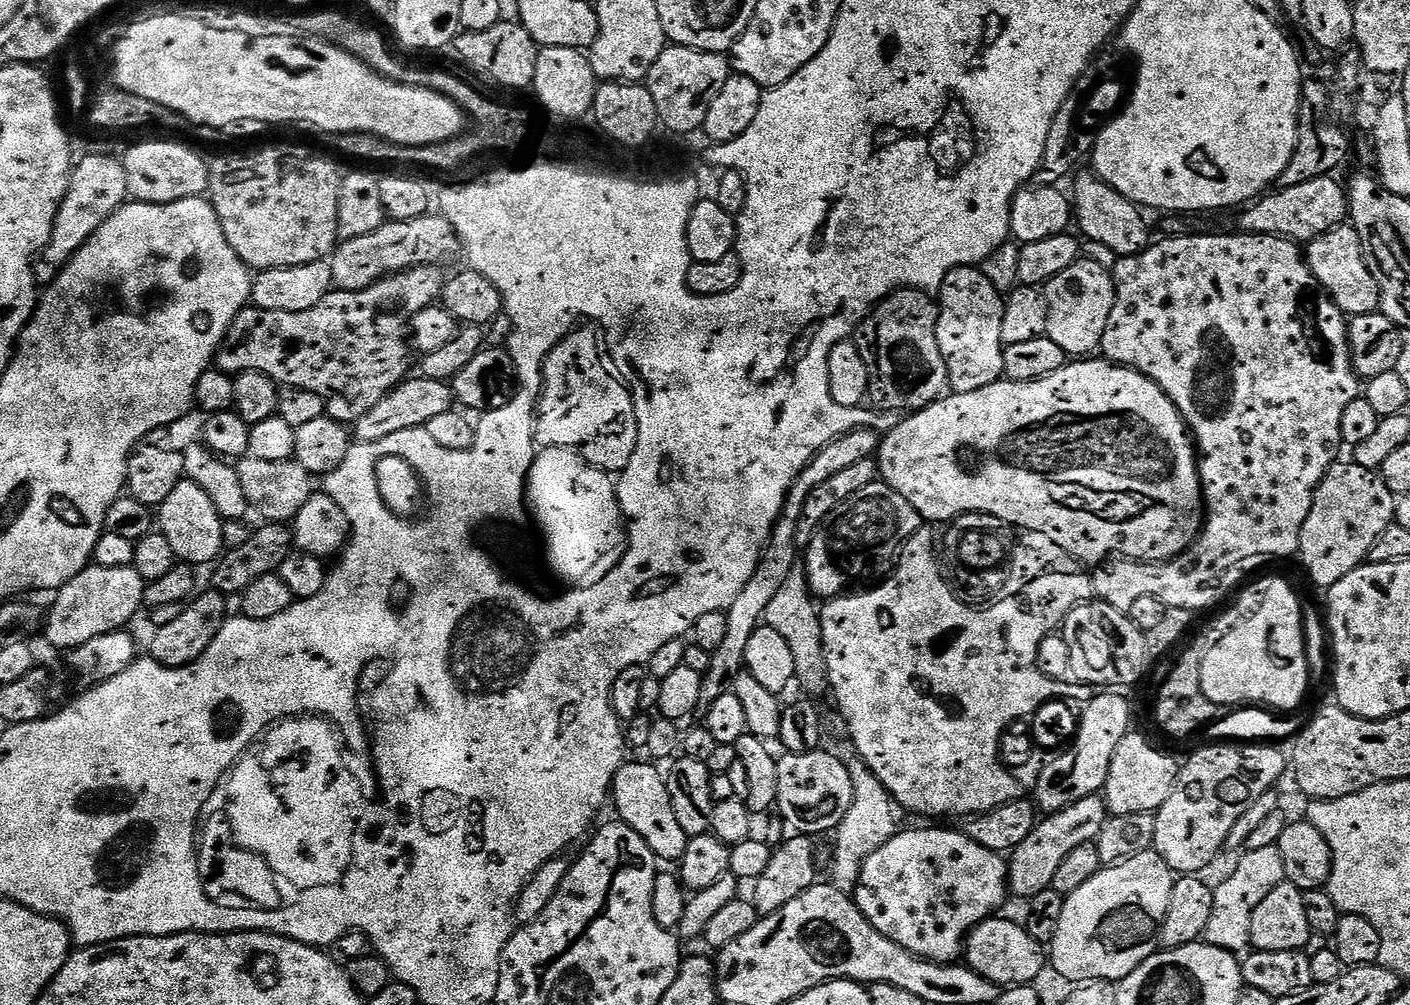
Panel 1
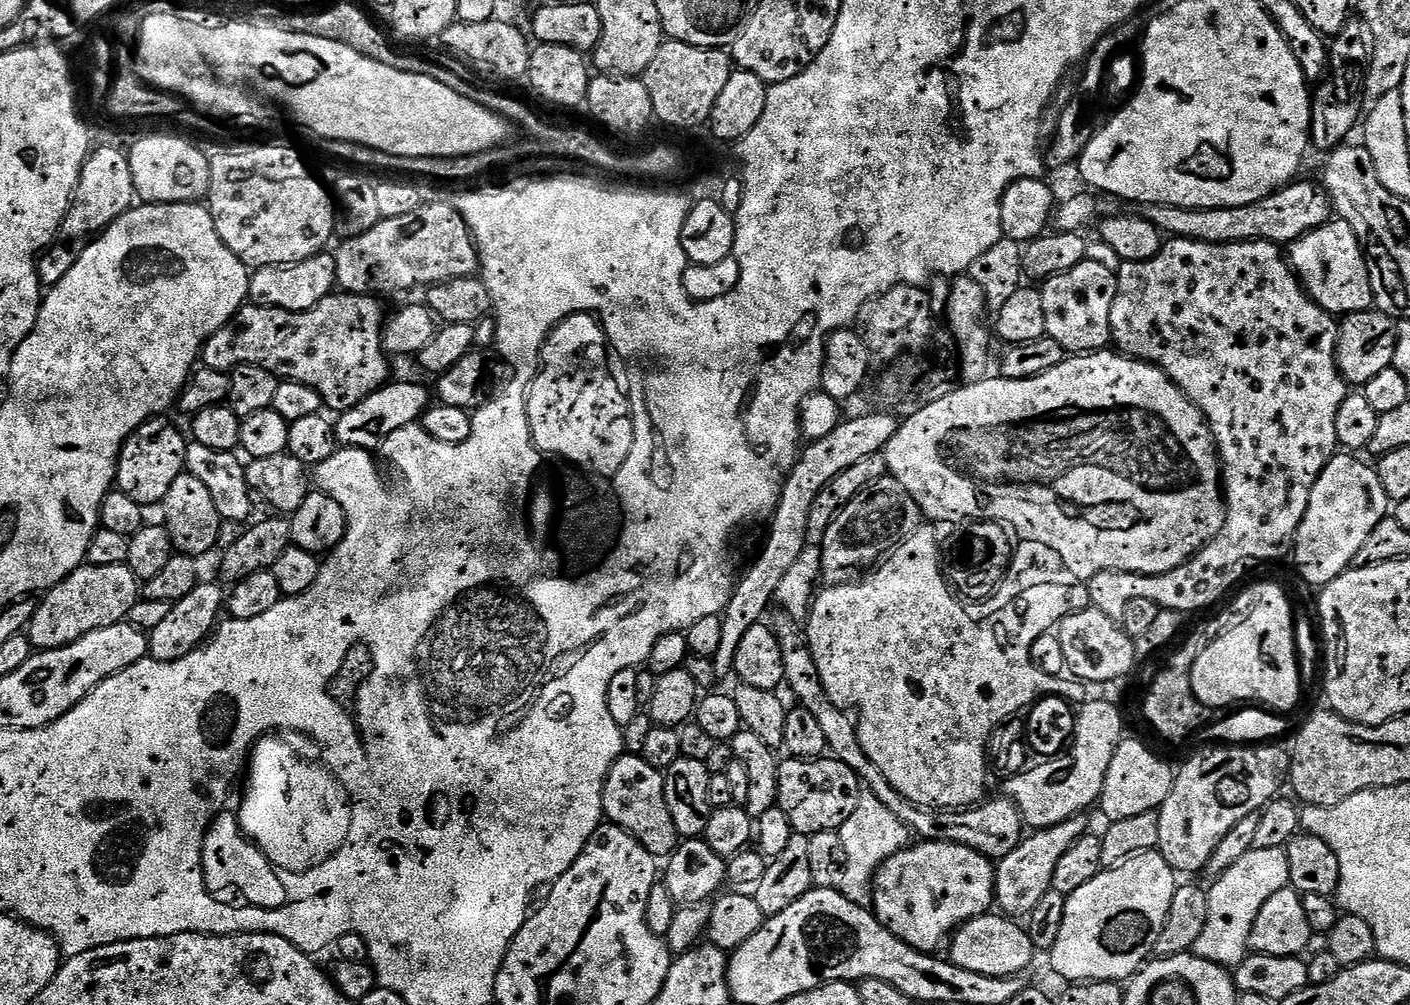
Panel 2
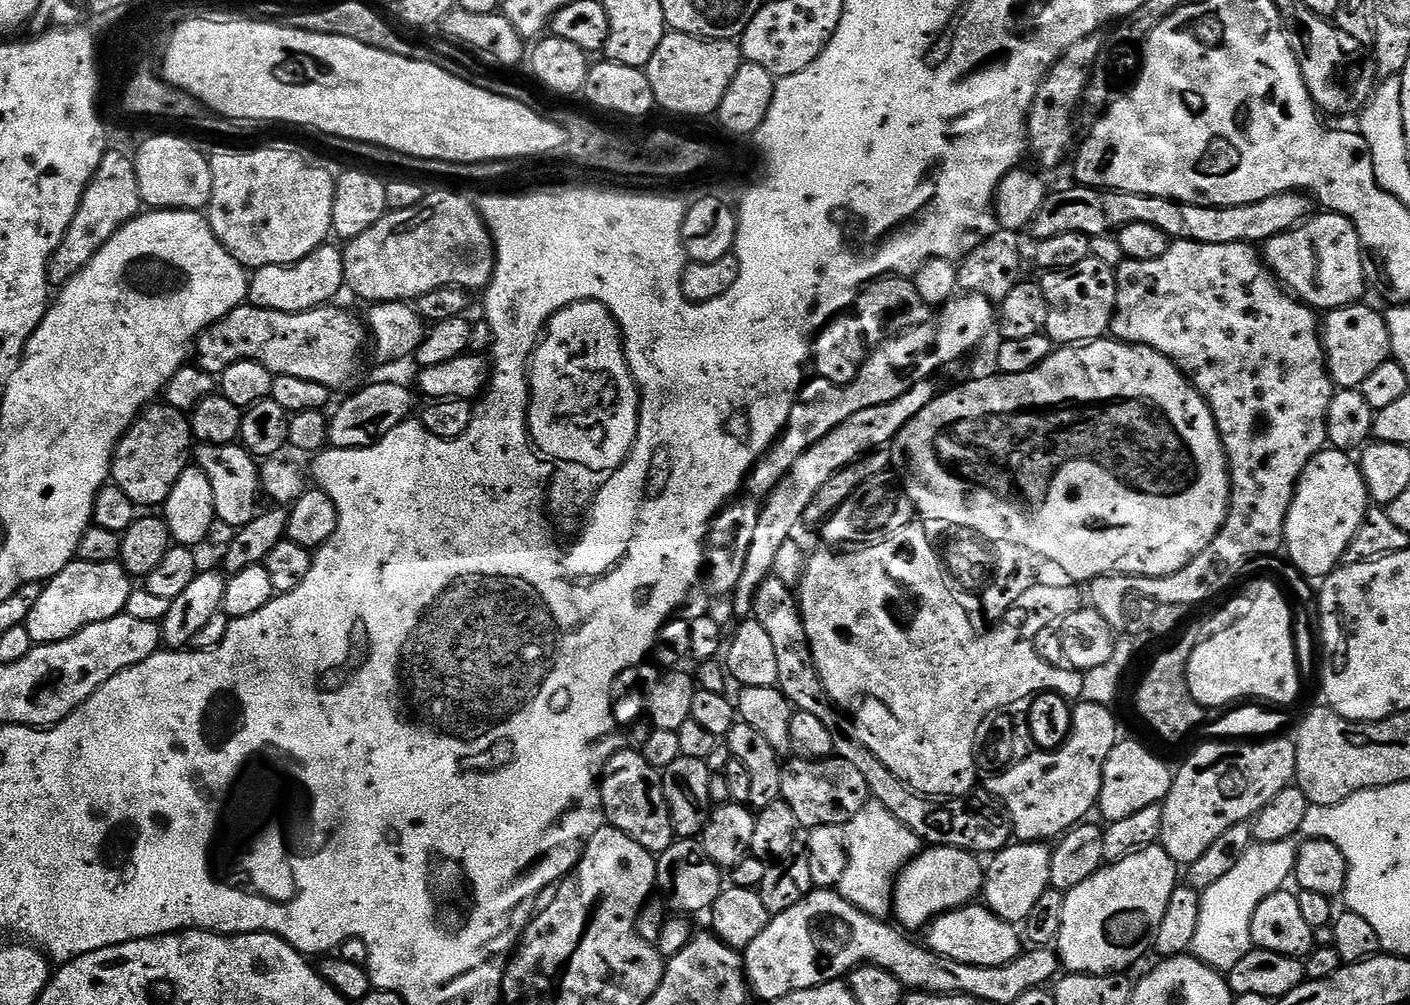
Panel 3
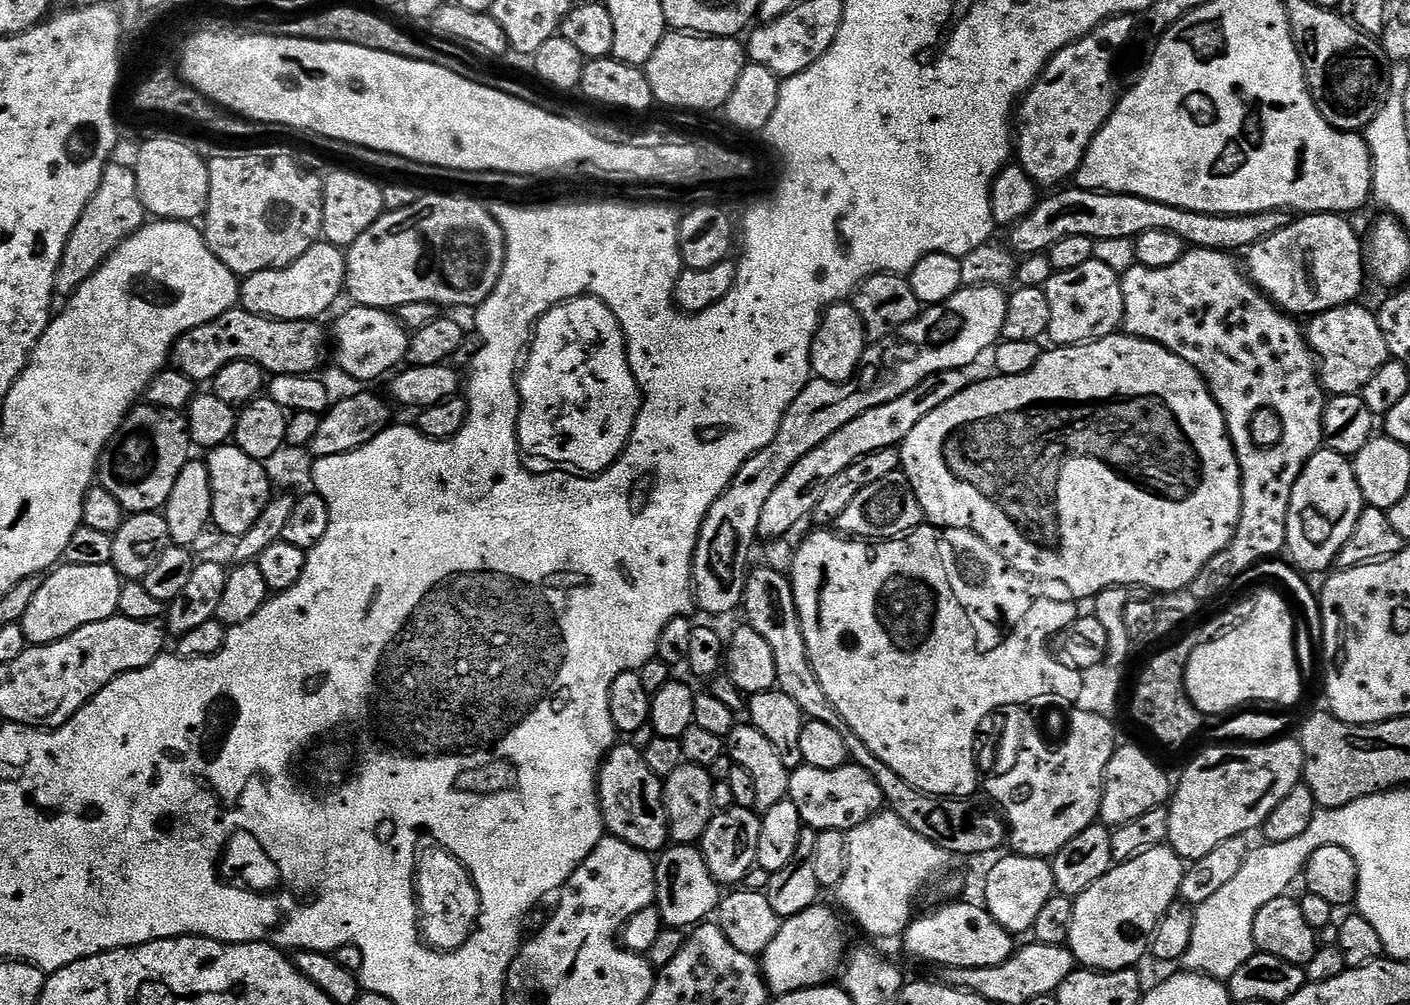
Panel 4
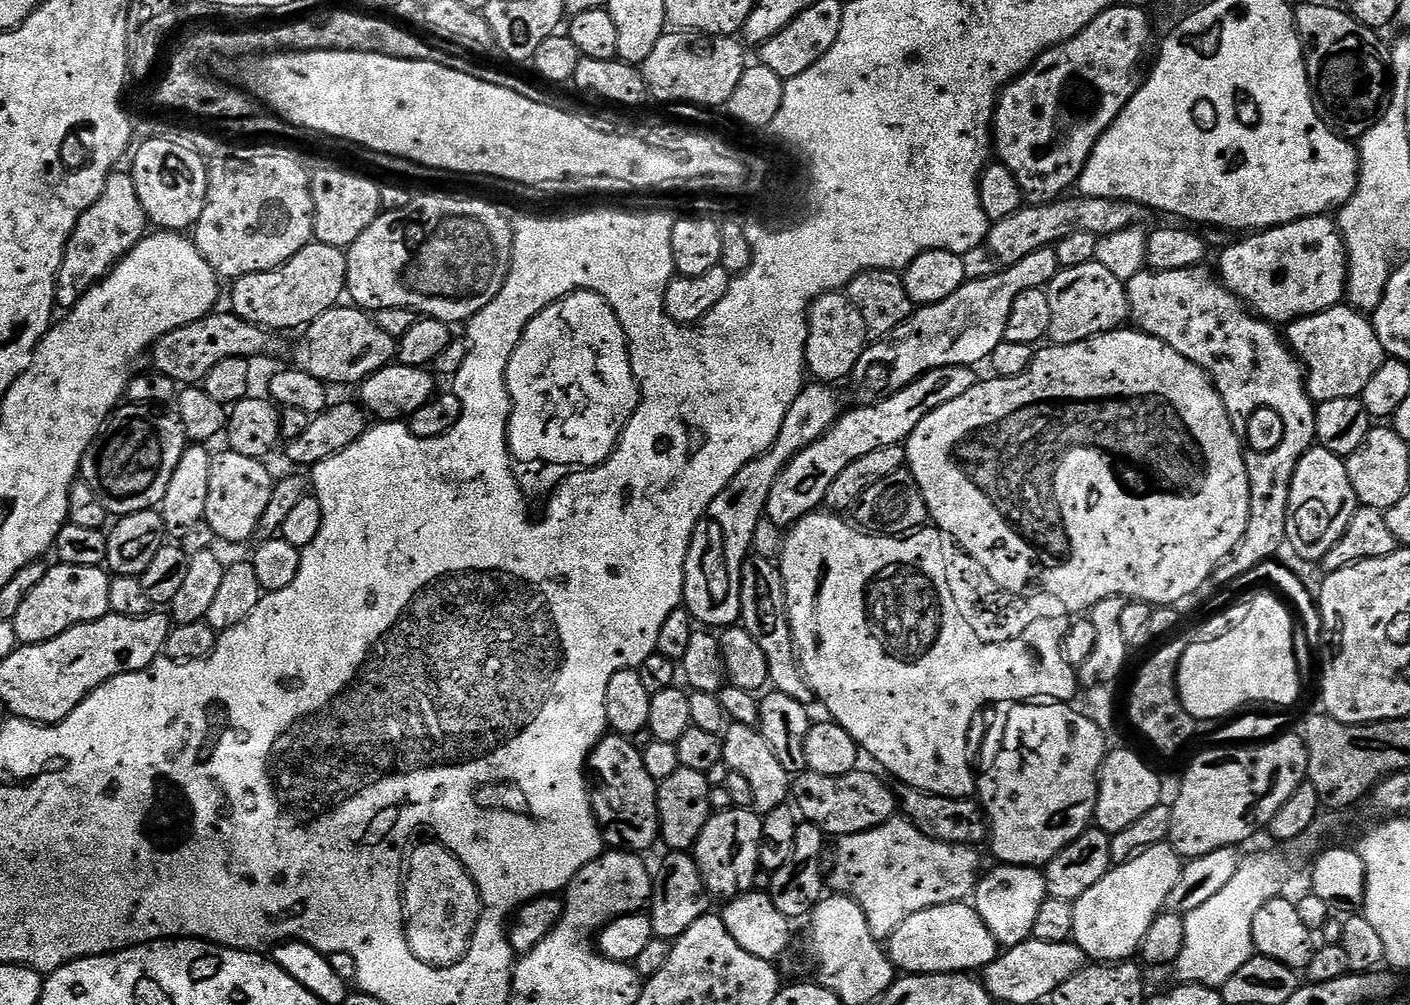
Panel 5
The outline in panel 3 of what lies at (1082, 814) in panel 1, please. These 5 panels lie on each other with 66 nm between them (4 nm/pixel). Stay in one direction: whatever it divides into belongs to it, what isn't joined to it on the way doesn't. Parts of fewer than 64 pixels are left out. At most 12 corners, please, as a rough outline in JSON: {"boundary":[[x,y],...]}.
{"boundary":[[1013,842],[991,857],[987,907],[1023,925],[1050,890],[1053,849]]}

